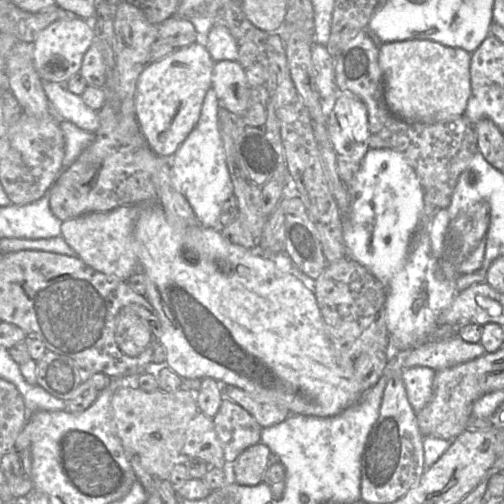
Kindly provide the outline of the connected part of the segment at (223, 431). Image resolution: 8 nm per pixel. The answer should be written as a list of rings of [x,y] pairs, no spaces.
[[[223,398],[219,411],[212,419],[228,466],[244,450],[261,442],[262,427],[259,423],[248,411],[228,398]]]

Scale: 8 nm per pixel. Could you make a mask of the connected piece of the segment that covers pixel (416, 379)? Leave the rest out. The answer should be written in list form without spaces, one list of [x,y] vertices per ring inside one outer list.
[[[424,366],[406,368],[402,372],[408,401],[417,413],[429,402],[436,371]]]

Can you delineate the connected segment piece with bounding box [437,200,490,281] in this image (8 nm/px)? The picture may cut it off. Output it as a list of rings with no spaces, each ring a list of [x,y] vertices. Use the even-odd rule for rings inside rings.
[[[485,200],[470,206],[449,223],[438,259],[439,279],[456,281],[459,266],[485,237],[489,223],[490,206]]]

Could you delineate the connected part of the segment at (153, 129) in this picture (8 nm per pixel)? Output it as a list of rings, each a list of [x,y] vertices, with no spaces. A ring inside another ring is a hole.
[[[201,43],[176,48],[171,54],[150,62],[139,75],[135,112],[149,147],[169,160],[196,126],[205,95],[212,84],[214,60]]]

